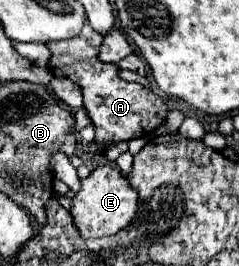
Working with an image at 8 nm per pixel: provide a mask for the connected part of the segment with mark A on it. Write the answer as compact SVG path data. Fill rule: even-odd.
M85 23L79 37L63 43L49 43L47 47L51 51L51 61L49 61L51 73L55 77L67 77L81 87L83 105L93 121L97 143L103 149L107 149L113 143L143 137L145 135L143 125L151 125L151 131L159 127L165 121L169 107L161 101L159 95L153 95L151 91L143 89L143 85L121 79L119 65L99 61L98 53L102 40L99 31L95 31L89 23Z

